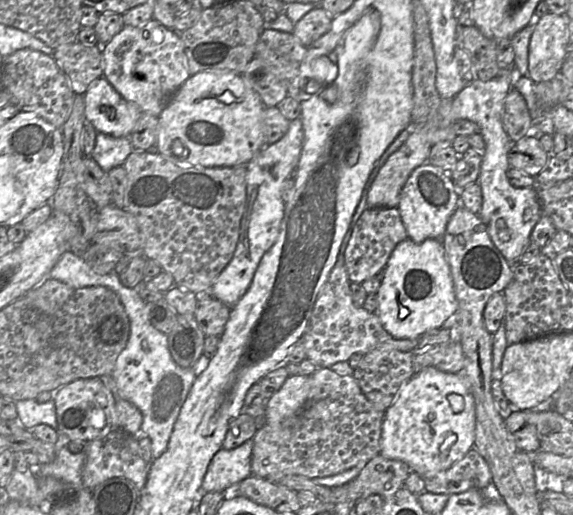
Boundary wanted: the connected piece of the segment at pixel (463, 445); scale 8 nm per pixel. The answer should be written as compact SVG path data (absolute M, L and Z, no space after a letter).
M429 366L401 388L382 422L380 454L407 463L421 477L433 477L461 460L473 447L476 405L464 371L448 373Z

